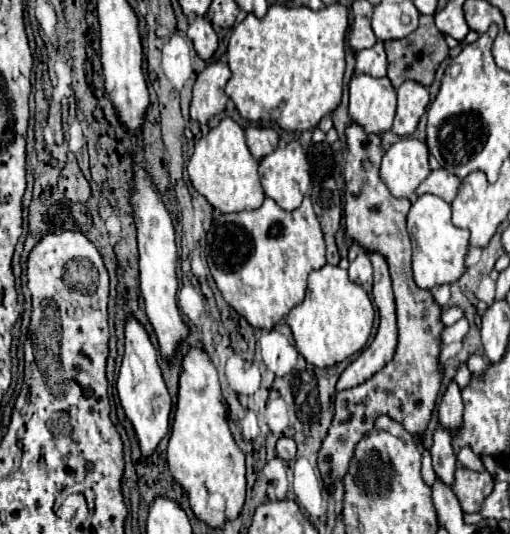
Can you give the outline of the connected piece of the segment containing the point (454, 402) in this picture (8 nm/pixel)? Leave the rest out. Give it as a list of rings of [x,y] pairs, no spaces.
[[[450,381],[448,389],[442,395],[440,407],[438,407],[440,423],[444,423],[444,427],[448,427],[448,431],[454,431],[456,427],[460,427],[462,411],[464,411],[464,403],[462,403],[460,387],[456,385],[456,381]]]

